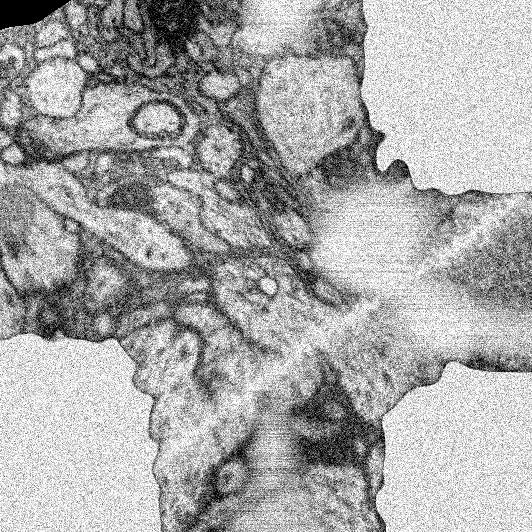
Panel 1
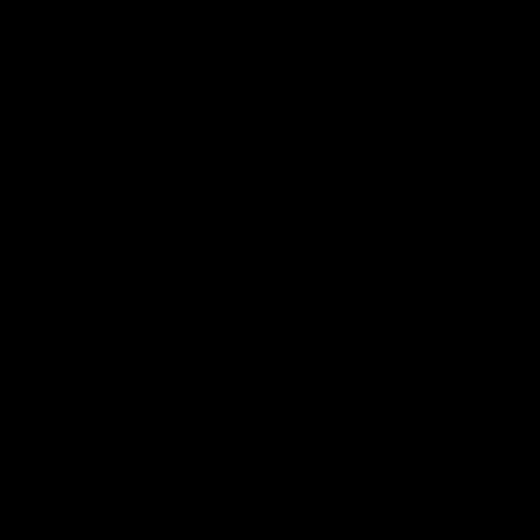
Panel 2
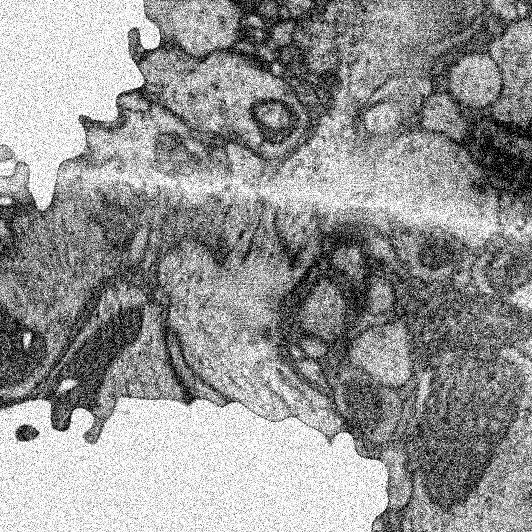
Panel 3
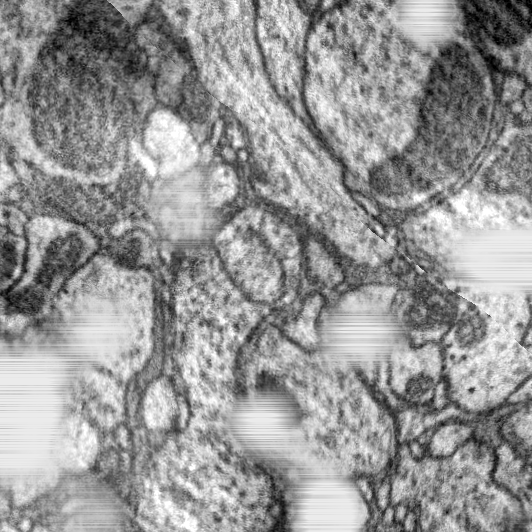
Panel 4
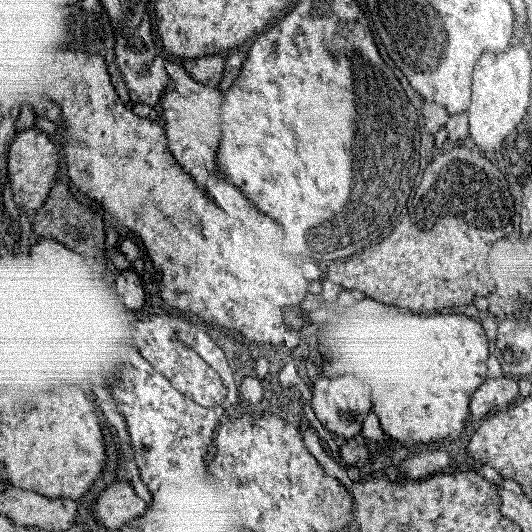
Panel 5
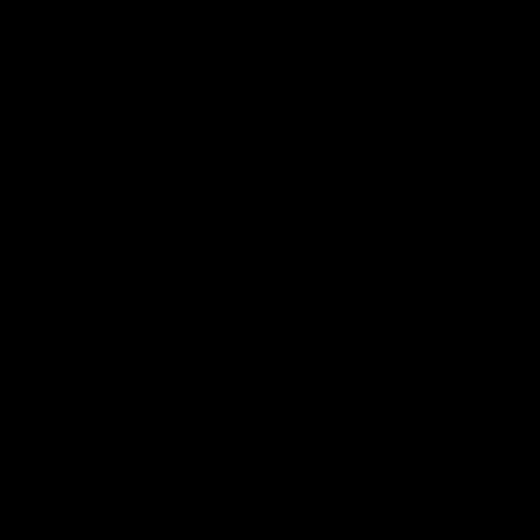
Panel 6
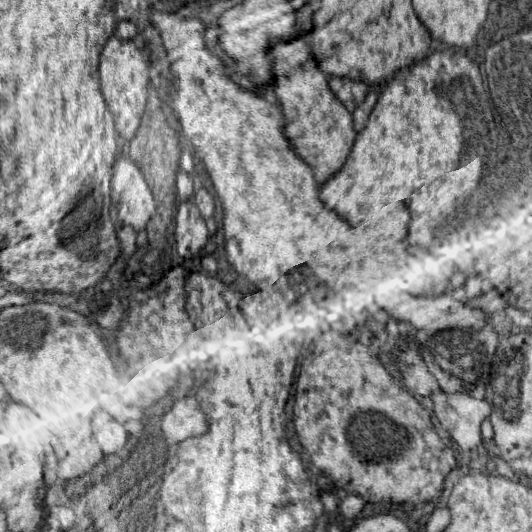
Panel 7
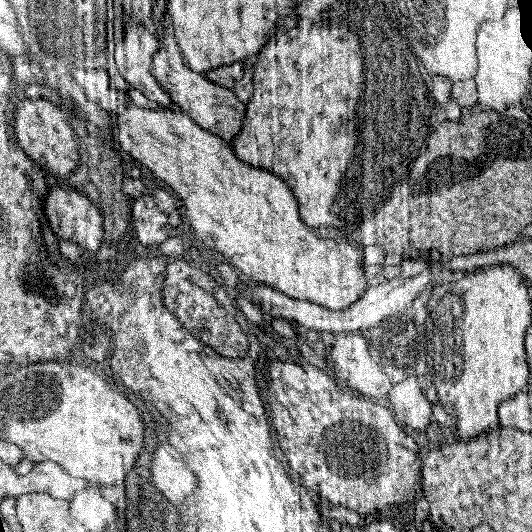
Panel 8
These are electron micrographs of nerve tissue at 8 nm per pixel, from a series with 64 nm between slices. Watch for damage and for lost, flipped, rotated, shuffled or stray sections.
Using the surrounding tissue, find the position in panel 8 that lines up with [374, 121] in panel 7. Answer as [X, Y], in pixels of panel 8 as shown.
[260, 85]

